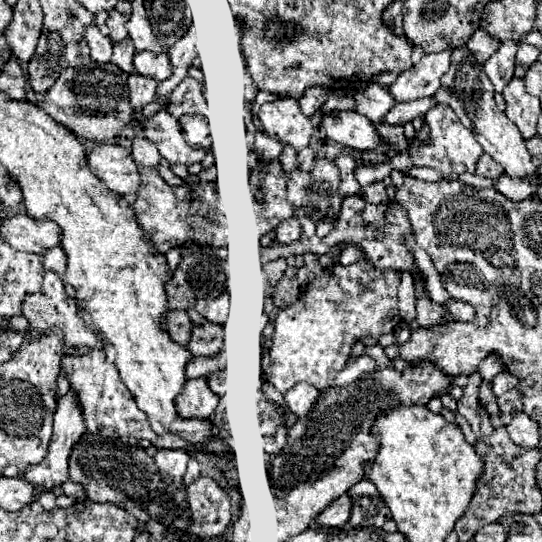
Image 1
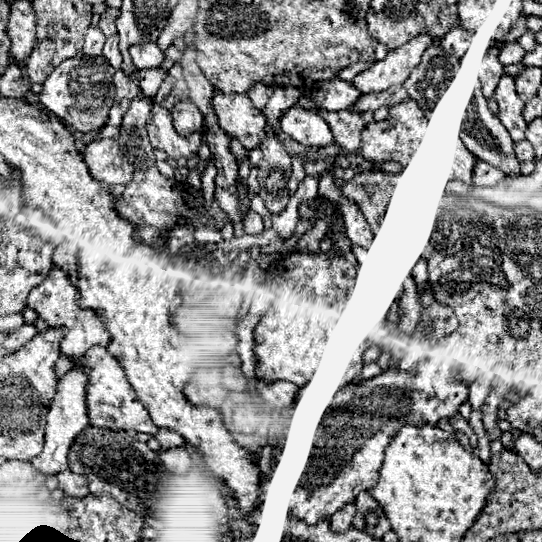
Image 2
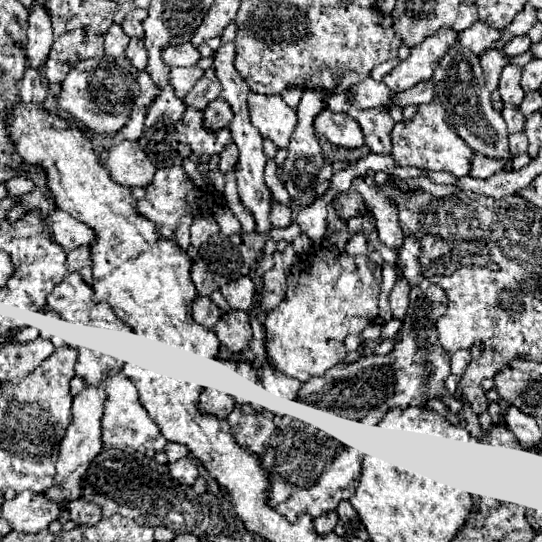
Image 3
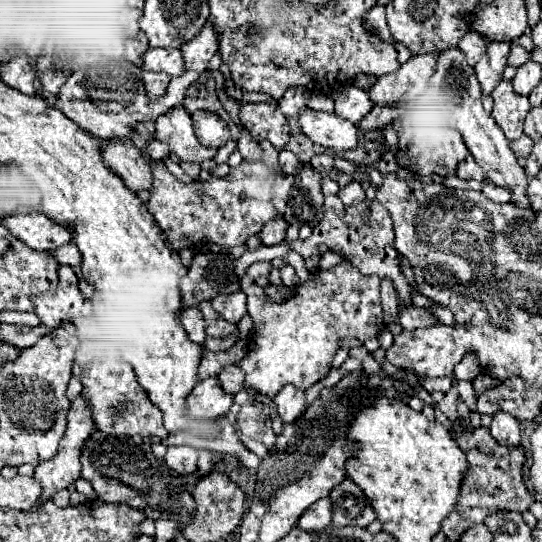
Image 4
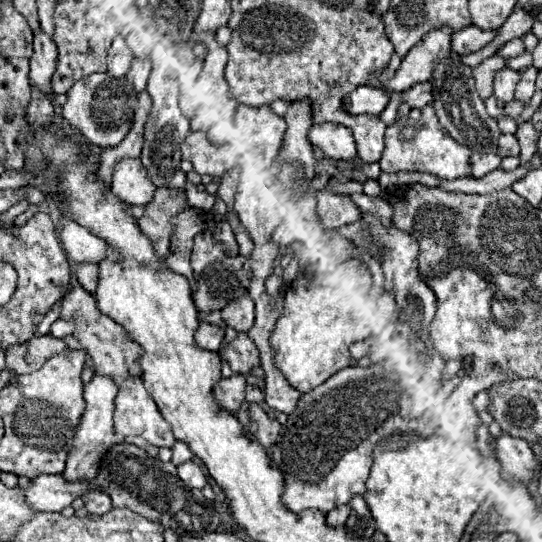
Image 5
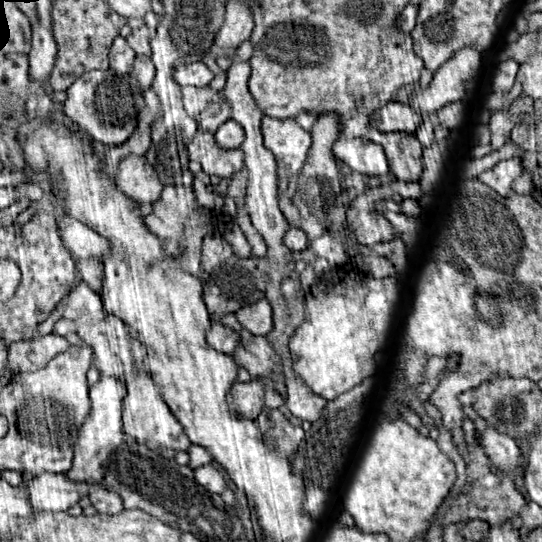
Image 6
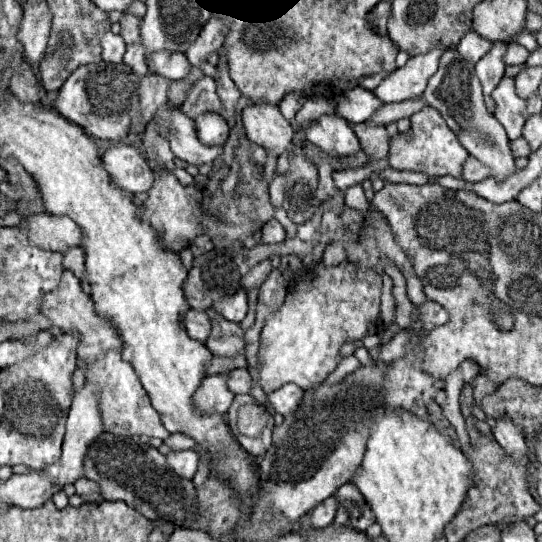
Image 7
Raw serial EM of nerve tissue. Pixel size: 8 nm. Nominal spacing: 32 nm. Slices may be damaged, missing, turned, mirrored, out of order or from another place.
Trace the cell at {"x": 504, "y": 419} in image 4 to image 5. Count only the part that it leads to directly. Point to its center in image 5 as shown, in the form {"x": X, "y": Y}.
{"x": 519, "y": 463}

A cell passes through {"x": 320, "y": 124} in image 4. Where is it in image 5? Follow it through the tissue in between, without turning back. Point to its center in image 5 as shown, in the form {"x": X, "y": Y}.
{"x": 338, "y": 142}

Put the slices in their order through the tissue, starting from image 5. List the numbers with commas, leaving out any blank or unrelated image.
5, 6, 3, 2, 7, 1, 4

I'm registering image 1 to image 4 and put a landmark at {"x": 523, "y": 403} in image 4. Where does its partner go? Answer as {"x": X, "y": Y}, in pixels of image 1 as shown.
{"x": 541, "y": 400}

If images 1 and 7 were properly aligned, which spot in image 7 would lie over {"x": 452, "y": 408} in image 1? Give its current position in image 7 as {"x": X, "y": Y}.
{"x": 435, "y": 410}

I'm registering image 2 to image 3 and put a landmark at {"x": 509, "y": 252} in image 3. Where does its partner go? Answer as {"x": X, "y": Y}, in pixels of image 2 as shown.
{"x": 520, "y": 267}

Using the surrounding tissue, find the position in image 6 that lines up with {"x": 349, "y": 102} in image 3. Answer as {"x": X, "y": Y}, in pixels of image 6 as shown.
{"x": 370, "y": 125}

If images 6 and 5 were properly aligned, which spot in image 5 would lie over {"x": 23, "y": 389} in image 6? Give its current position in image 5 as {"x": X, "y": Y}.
{"x": 19, "y": 391}

